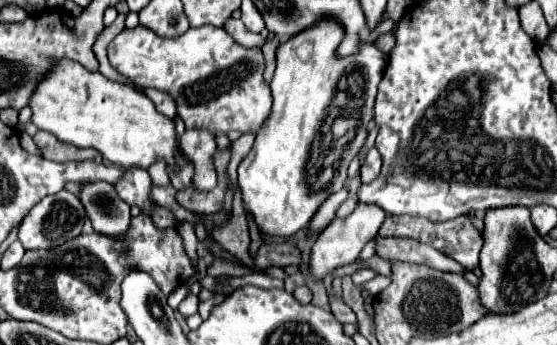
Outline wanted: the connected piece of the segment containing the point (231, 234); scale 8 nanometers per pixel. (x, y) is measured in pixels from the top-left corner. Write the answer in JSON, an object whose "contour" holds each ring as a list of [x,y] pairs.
{"contour":[[[238,185],[233,196],[231,220],[228,225],[215,229],[212,232],[212,237],[243,264],[256,272],[262,272],[254,265],[248,253],[251,239]]]}

